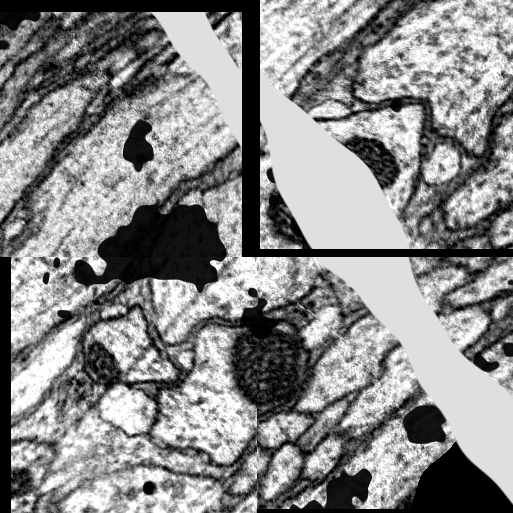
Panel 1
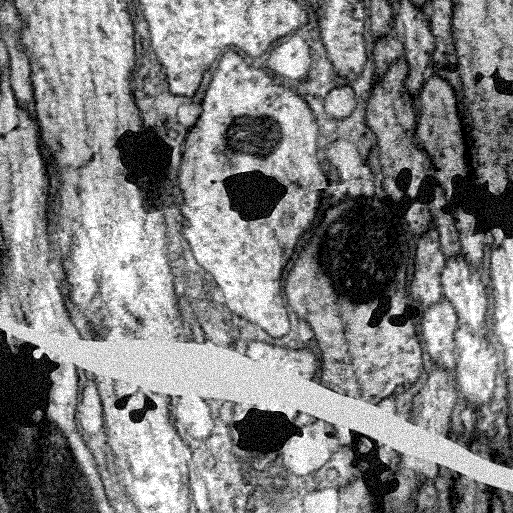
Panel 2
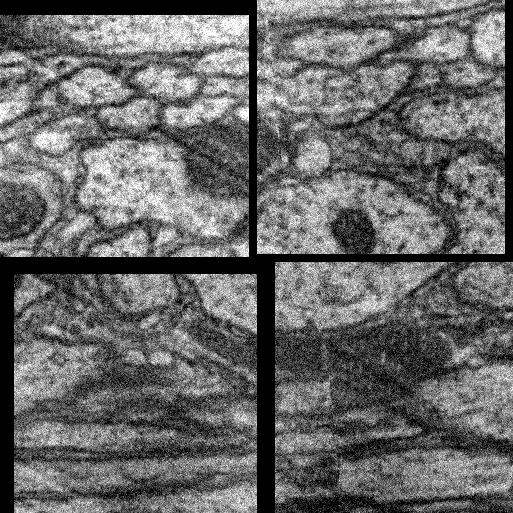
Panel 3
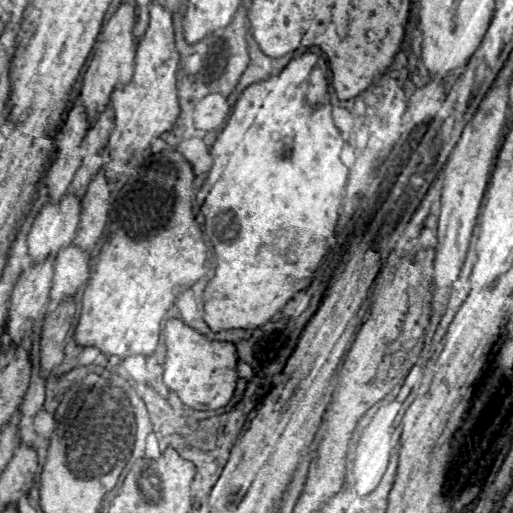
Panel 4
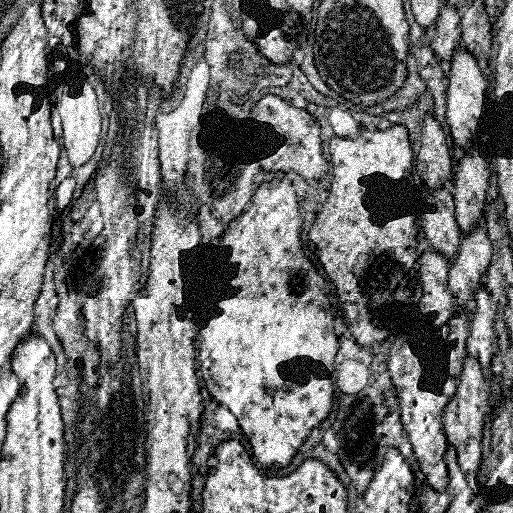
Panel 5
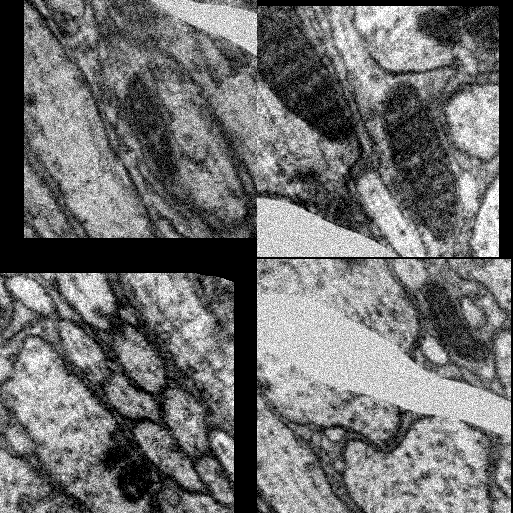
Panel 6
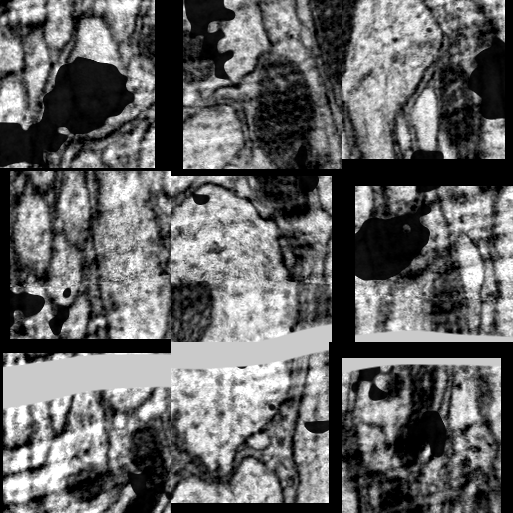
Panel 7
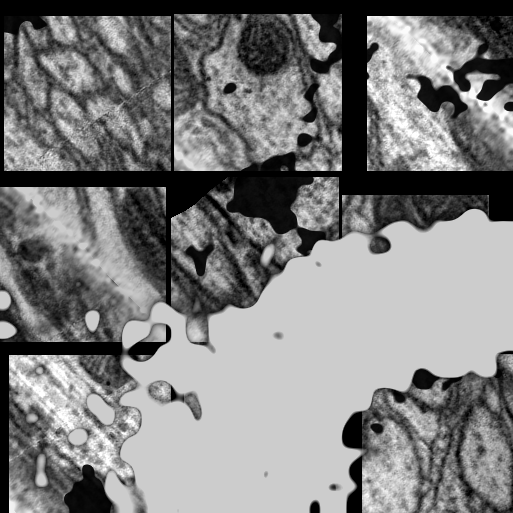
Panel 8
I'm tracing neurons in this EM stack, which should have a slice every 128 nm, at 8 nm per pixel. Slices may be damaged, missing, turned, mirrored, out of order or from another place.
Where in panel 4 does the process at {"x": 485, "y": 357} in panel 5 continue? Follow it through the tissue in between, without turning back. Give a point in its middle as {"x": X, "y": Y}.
{"x": 68, "y": 157}

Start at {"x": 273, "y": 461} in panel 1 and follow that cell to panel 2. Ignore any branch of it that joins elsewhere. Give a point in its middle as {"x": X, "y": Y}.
{"x": 462, "y": 284}

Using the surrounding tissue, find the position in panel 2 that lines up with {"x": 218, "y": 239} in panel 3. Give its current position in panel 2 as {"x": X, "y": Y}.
{"x": 298, "y": 268}

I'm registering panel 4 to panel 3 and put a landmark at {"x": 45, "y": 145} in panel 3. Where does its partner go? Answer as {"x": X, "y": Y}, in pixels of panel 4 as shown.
{"x": 57, "y": 389}

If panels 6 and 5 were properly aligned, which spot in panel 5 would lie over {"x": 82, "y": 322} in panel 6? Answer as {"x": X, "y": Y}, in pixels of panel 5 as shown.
{"x": 455, "y": 155}

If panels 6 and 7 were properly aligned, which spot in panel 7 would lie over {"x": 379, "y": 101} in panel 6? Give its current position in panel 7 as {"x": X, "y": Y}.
{"x": 295, "y": 67}

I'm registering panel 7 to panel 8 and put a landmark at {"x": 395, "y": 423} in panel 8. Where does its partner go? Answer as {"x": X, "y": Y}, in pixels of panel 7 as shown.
{"x": 159, "y": 192}

